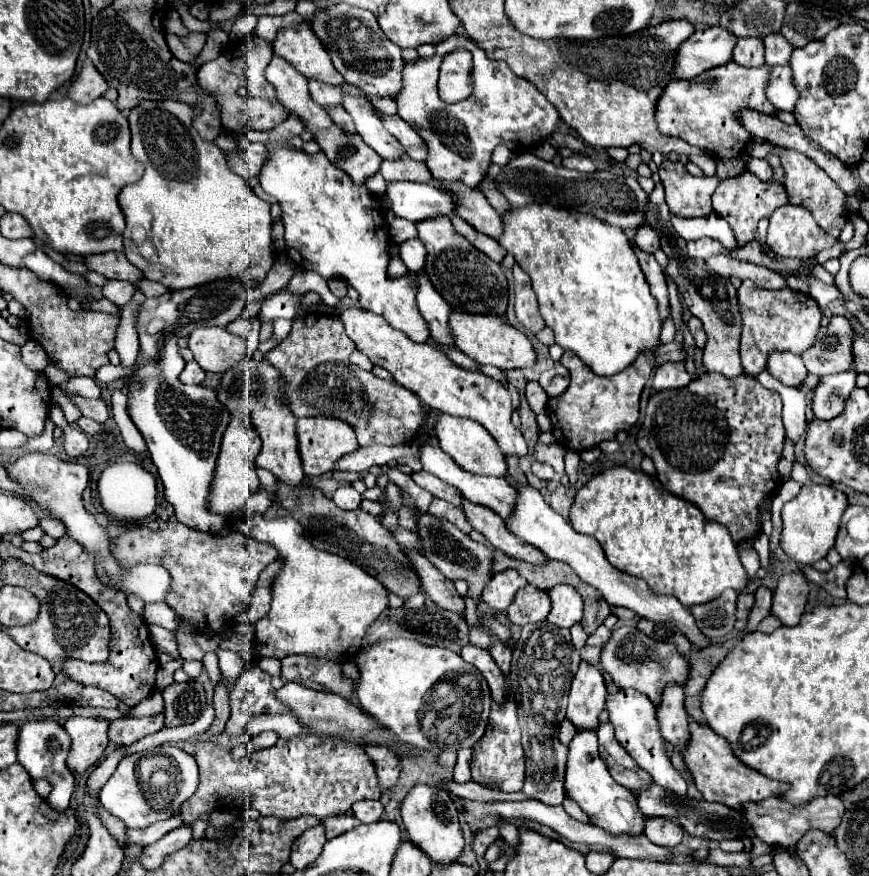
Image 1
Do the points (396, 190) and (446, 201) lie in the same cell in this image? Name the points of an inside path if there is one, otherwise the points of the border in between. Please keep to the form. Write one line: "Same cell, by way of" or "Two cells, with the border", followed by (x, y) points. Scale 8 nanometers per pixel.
Same cell, by way of (408, 190)

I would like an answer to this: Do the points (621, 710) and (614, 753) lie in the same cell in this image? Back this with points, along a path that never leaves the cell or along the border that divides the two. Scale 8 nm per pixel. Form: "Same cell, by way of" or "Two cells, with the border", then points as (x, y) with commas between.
Two cells, with the border (609, 722), (613, 726), (617, 741), (635, 759), (641, 769), (645, 769), (645, 771), (650, 773), (650, 776), (653, 776), (655, 785)

